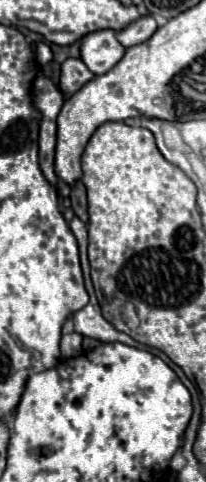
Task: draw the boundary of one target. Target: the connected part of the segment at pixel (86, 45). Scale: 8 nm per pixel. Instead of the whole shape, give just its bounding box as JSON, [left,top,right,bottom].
[79,30,125,74]

